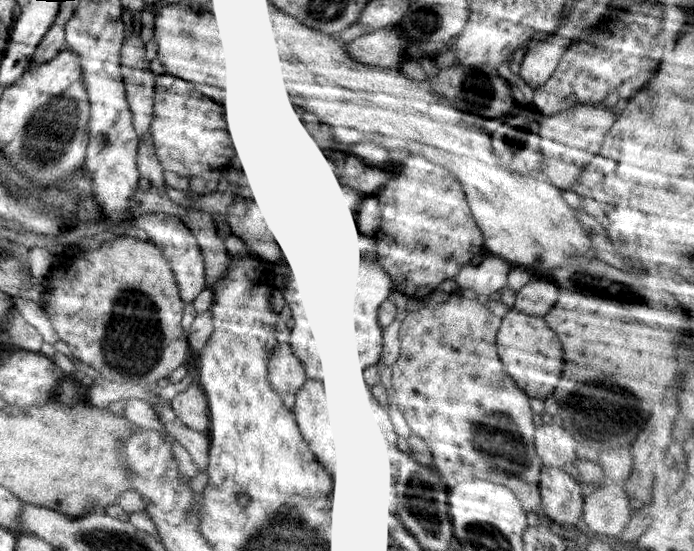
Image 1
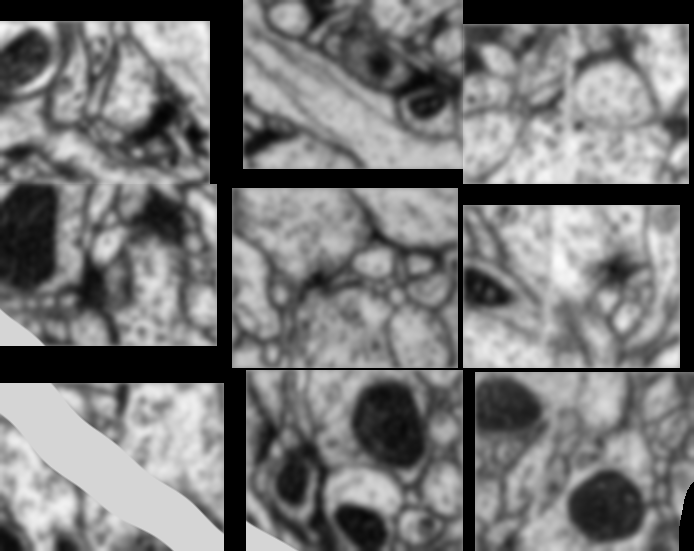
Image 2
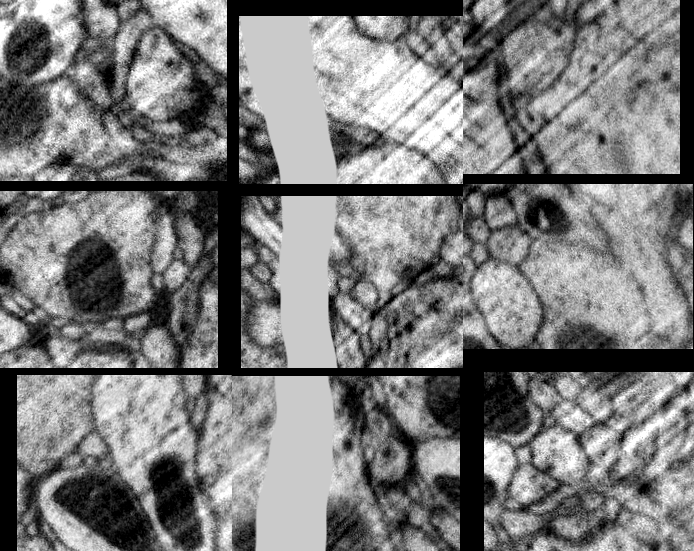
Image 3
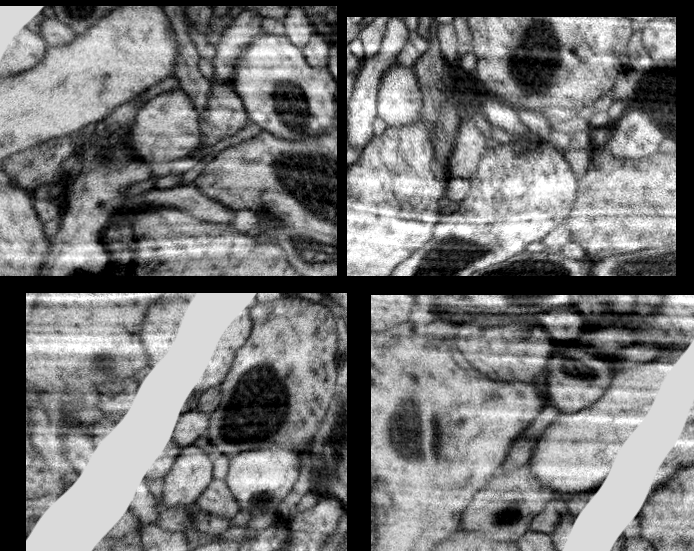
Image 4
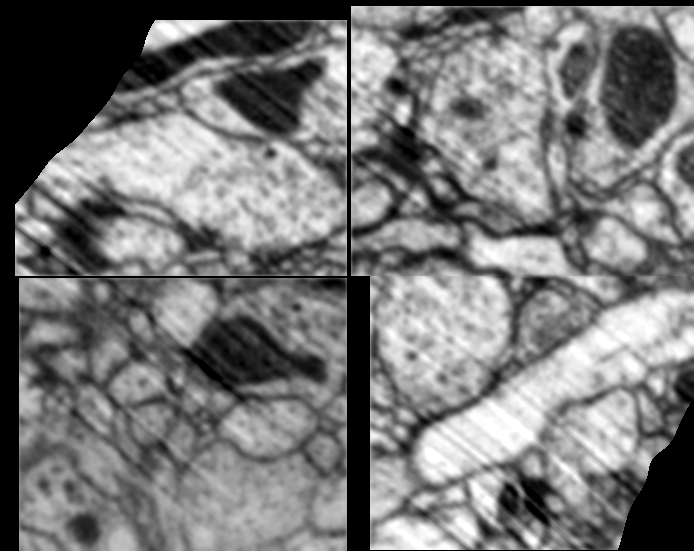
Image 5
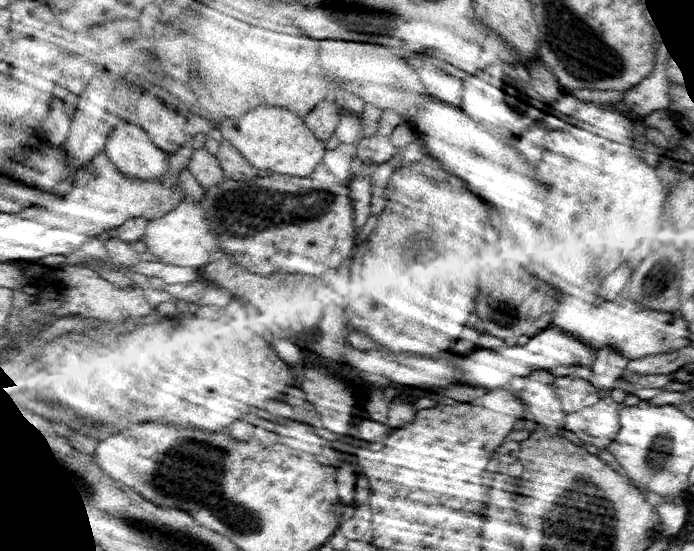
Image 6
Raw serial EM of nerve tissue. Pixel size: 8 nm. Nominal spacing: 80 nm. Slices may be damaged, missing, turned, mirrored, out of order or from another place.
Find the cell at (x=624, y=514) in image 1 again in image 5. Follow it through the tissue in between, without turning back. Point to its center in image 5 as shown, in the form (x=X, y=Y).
(x=150, y=424)

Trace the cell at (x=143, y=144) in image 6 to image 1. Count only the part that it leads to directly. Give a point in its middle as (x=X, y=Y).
(x=561, y=498)

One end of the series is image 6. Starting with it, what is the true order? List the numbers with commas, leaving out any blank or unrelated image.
6, 5, 4, 3, 2, 1

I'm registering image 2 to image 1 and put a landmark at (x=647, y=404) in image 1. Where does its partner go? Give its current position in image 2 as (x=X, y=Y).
(x=545, y=412)

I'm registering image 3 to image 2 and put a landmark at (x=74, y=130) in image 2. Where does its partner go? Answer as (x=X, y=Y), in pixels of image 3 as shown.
(x=111, y=130)

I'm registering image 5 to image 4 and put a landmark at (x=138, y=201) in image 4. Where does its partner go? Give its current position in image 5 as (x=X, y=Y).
(x=537, y=221)

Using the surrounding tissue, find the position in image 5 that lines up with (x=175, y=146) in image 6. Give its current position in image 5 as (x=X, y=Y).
(x=168, y=405)

